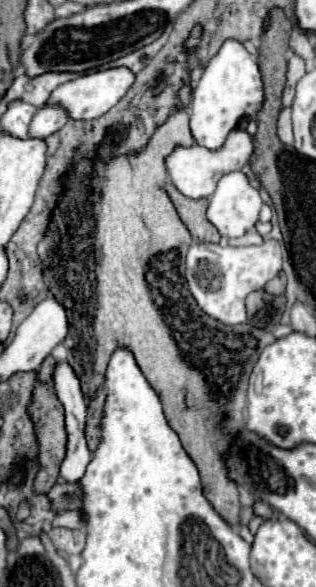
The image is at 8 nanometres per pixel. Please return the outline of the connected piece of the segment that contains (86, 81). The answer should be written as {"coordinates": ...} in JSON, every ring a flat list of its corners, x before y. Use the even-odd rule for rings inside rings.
{"coordinates":[[110,68,110,70,80,74,78,78,58,86,50,94,50,100,46,104,62,108,68,114,68,118,72,118,72,120,94,120,94,118,106,114,112,106,116,106,118,100,128,92,132,82,134,82,134,74,128,68]]}

